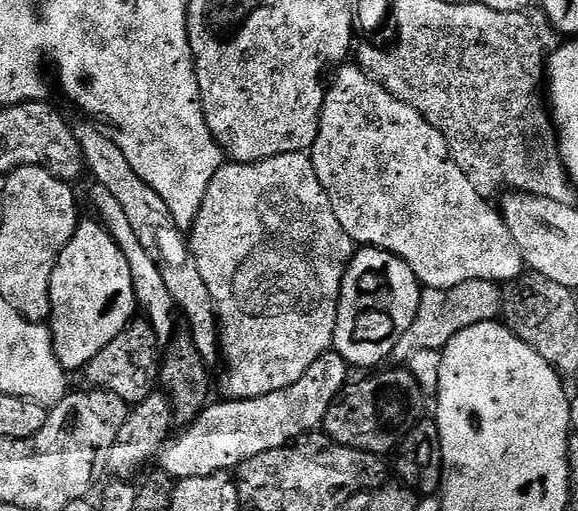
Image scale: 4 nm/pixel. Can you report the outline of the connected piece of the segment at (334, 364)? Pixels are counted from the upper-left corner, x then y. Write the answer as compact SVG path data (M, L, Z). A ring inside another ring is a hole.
M328 350L324 356L317 358L317 362L313 362L313 366L309 366L309 370L305 370L305 374L301 374L301 378L297 378L297 382L293 382L293 386L285 390L252 400L227 398L224 404L208 403L194 423L180 431L183 433L179 437L176 435L164 444L157 464L172 476L172 481L178 482L211 476L214 472L231 472L257 454L283 448L322 425L329 406L333 406L339 391L349 383L347 372L349 365L338 352Z

